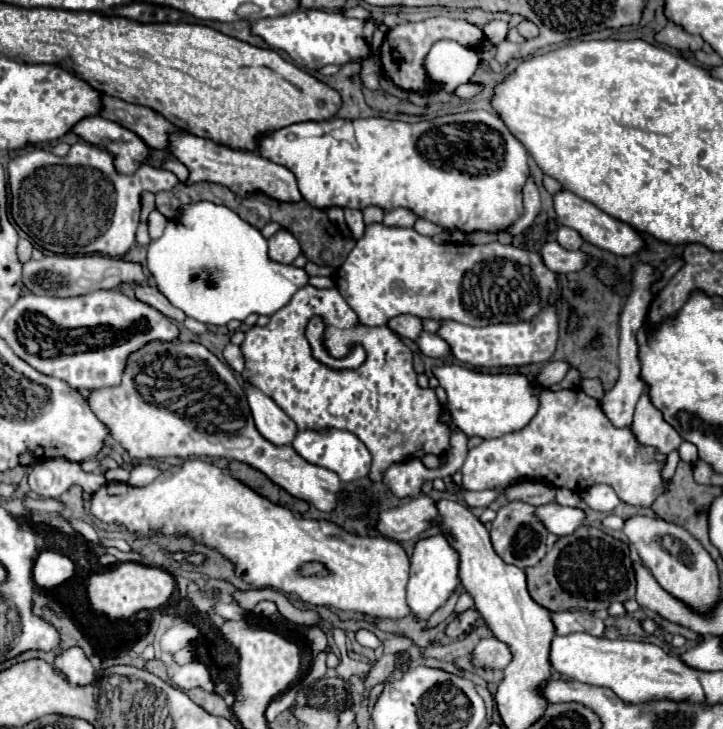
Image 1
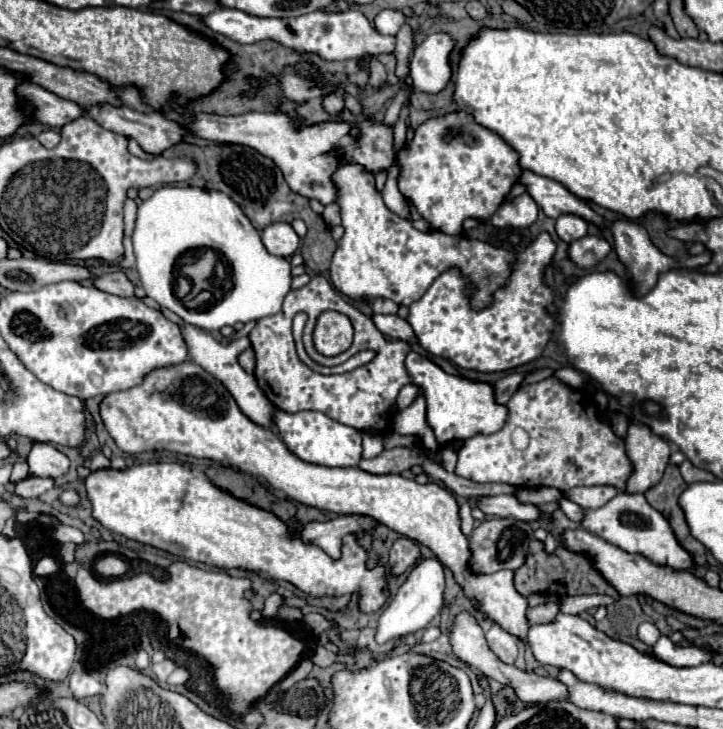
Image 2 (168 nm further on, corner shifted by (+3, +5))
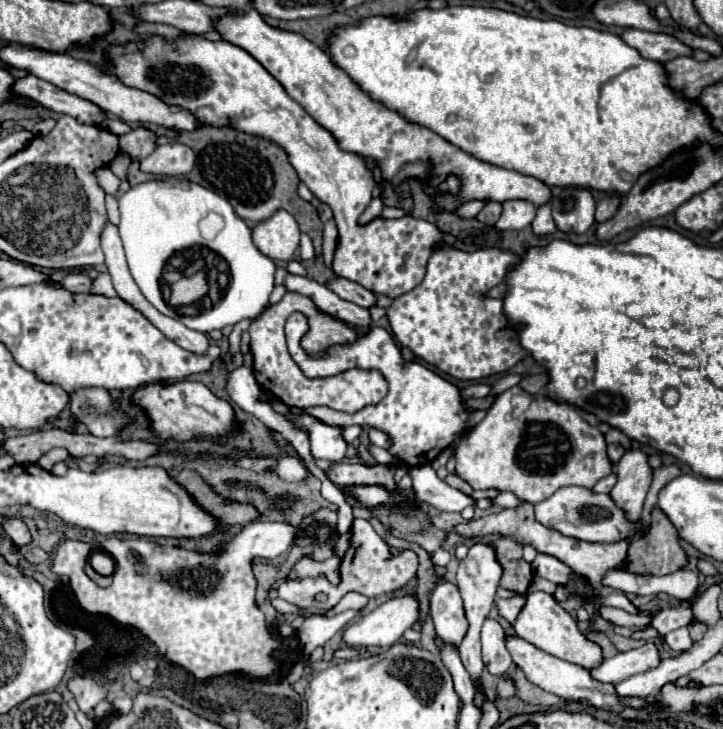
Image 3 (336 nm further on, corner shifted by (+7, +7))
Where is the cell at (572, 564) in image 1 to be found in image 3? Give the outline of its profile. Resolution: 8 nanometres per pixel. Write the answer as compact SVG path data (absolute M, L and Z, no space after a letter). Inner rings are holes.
M505 537L491 539L491 545L495 549L499 565L503 567L503 577L501 577L499 585L517 595L525 595L527 585L533 579L533 571L531 571L531 565L525 563L521 557L521 545L517 545L517 541L509 541Z

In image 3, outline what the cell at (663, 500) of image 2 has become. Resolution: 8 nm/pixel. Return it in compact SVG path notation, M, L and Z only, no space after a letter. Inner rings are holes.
M655 507L651 527L643 539L629 543L625 569L637 575L669 575L687 565L687 555L679 545L677 529Z

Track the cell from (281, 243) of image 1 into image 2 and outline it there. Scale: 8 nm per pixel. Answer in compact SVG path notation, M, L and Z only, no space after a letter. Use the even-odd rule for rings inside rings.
M271 223L261 233L263 245L271 255L291 257L299 247L299 237L289 223Z

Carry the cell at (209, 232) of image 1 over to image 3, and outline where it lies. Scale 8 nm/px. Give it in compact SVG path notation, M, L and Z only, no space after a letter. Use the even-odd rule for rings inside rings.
M165 177L131 187L119 195L117 203L121 213L119 233L127 253L129 271L145 299L157 311L181 321L193 331L209 333L213 329L223 329L225 325L235 325L243 319L253 319L267 305L273 291L275 265L253 245L251 229L235 215L225 197L181 177ZM211 227L215 227L213 233ZM189 247L205 247L217 255L217 271L213 273L217 277L209 281L209 291L199 305L179 313L163 301L159 279L167 259Z

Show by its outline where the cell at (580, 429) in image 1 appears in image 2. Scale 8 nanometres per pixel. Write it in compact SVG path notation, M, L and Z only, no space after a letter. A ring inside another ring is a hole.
M557 377L521 387L511 401L509 419L501 431L475 435L459 449L455 475L475 483L509 483L515 487L557 487L569 491L579 485L611 485L627 491L633 463L627 457L625 441L597 417L591 395L569 387ZM521 427L529 433L529 445L519 451L511 443L511 433Z

